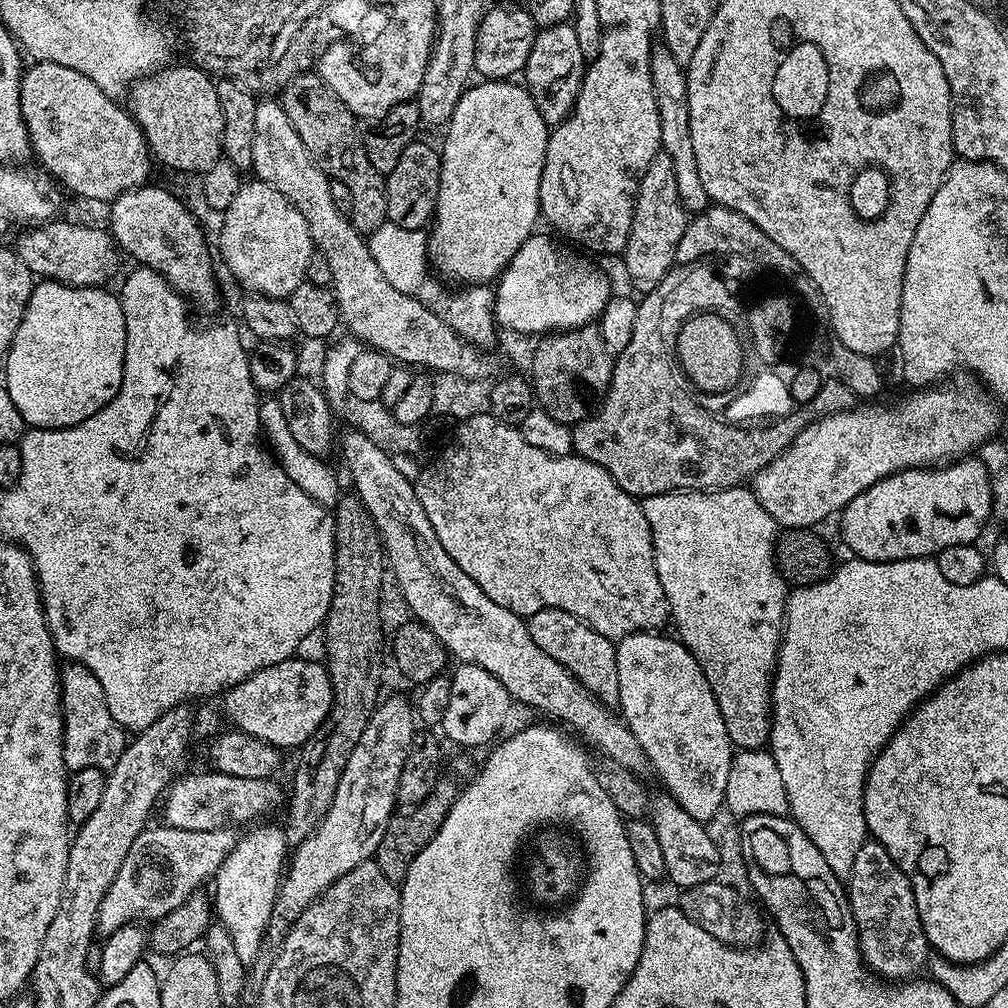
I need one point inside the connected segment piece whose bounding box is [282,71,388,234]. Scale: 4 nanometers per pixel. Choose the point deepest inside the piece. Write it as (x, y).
(327, 127)

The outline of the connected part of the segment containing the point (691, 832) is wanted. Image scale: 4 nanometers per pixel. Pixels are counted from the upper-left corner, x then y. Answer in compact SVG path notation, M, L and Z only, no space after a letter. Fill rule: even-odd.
M671 795L651 797L650 823L654 826L654 834L658 834L658 846L666 861L667 879L672 879L677 884L677 889L687 890L721 875L720 852L716 849L711 834L704 829L707 827L701 821L690 818L690 814L686 814L686 810L682 810Z

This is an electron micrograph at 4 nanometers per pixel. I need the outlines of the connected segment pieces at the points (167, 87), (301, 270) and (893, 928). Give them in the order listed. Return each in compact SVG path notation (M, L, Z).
M195 66L176 67L162 68L135 81L127 89L126 107L143 130L149 152L159 163L161 160L176 172L203 174L222 158L224 111L209 73Z
M255 178L249 180L249 184L248 181L241 183L238 194L235 195L233 202L230 203L228 209L222 212L222 218L224 218L224 221L220 224L220 252L218 248L218 256L219 259L220 256L224 259L224 264L228 267L229 274L232 275L242 287L248 288L244 290L257 296L269 296L275 300L283 300L291 297L292 292L298 290L300 284L305 283L308 274L308 267L310 266L310 258L314 251L314 245L310 238L310 226L306 226L306 218L302 218L302 214L299 210L296 209L294 205L292 205L291 202L288 201L288 199L285 198L284 195L275 188L275 186L273 186L273 184L264 184L261 180Z
M867 839L854 858L854 866L846 877L846 895L852 917L856 923L856 933L860 936L860 954L863 963L875 975L889 982L903 982L913 979L920 967L927 965L930 960L930 945L924 933L924 923L918 914L918 906L914 902L914 890L906 878L906 874L886 854L883 846L874 839Z

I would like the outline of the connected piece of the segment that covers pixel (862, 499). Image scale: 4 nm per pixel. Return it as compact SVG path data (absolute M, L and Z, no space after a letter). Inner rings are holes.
M961 458L931 468L907 468L862 490L862 494L848 503L838 516L844 544L852 551L849 553L861 560L886 562L919 556L932 558L937 552L946 550L946 546L976 544L980 531L993 519L992 476L982 461L972 459L976 458Z

